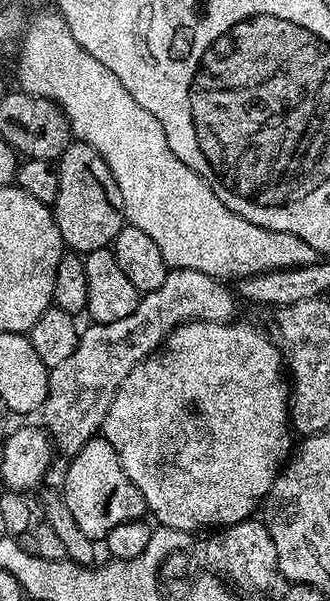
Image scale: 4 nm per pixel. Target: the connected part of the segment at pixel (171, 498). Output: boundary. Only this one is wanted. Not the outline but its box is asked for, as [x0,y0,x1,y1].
[102,319,294,535]

